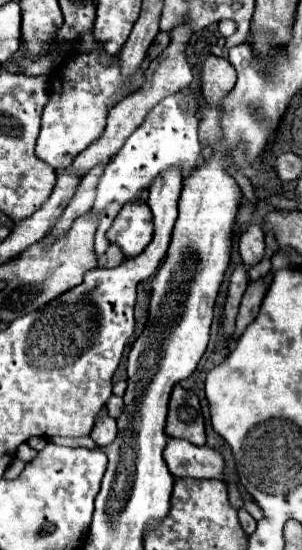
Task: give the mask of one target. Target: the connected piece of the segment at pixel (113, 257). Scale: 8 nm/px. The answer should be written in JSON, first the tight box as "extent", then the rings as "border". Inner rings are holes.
{"extent":[106,245,126,267],"border":[[[110,245],[110,247],[108,247],[106,259],[108,259],[108,261],[106,261],[108,267],[116,267],[116,265],[120,265],[120,263],[126,261],[124,255],[120,255],[120,247],[116,247],[116,245]]]}

